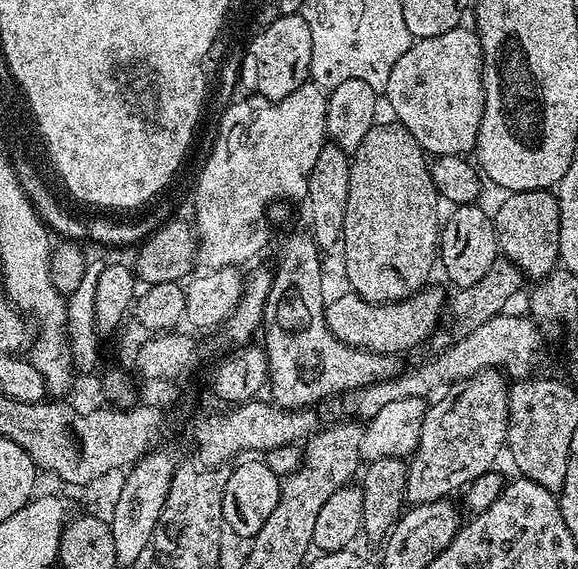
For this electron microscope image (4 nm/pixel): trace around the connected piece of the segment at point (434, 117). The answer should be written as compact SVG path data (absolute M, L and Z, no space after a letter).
M460 24L441 36L429 36L412 41L409 52L393 64L385 102L391 105L394 121L404 126L428 155L458 154L467 156L474 151L479 125L483 119L483 54L479 51L479 35L474 29Z

